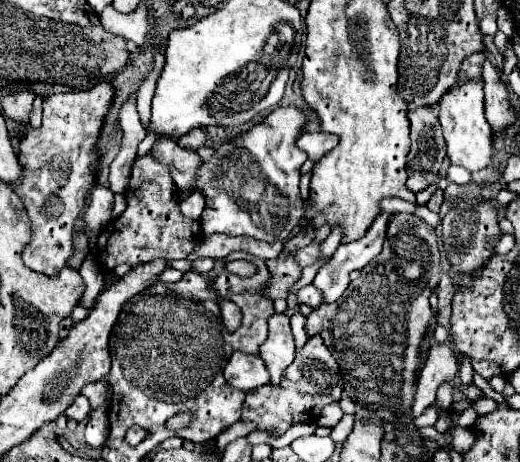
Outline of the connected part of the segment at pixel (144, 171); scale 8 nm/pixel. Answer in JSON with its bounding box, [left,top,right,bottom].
[96,153,202,271]

